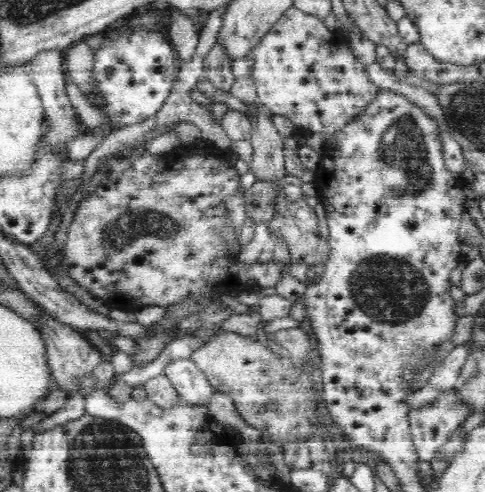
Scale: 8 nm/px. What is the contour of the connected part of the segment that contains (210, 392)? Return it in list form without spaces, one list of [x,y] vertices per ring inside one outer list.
[[[190,358],[172,360],[164,368],[164,374],[178,391],[179,398],[190,406],[200,404],[200,400],[209,403],[214,396],[215,388]]]

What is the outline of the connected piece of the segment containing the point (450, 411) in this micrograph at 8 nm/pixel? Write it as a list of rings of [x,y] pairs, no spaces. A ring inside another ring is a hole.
[[[455,387],[440,393],[436,400],[426,403],[424,406],[410,409],[410,429],[411,439],[415,443],[420,460],[431,462],[436,457],[436,452],[442,444],[448,442],[448,438],[452,436],[454,430],[458,430],[464,423],[465,408],[457,404],[457,392]]]

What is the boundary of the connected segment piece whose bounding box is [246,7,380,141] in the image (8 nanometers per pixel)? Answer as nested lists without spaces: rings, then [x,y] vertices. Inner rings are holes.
[[[292,7],[270,28],[266,35],[252,50],[248,57],[252,59],[252,78],[256,83],[257,96],[262,105],[272,114],[290,118],[295,131],[309,135],[321,132],[324,139],[332,140],[332,135],[346,126],[380,92],[380,87],[370,82],[366,76],[366,66],[358,61],[354,53],[330,54],[334,46],[334,34],[324,25],[324,20],[314,15],[301,12]]]

